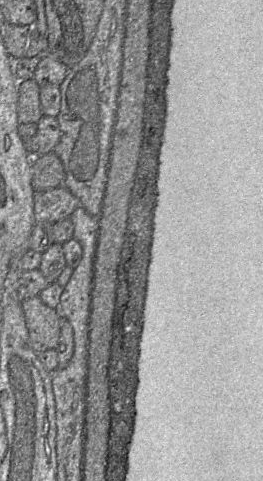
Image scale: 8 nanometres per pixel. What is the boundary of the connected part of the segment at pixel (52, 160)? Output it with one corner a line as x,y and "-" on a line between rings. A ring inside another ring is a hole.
54,152
34,156
31,166
32,186
35,192
63,186
65,181
64,167

